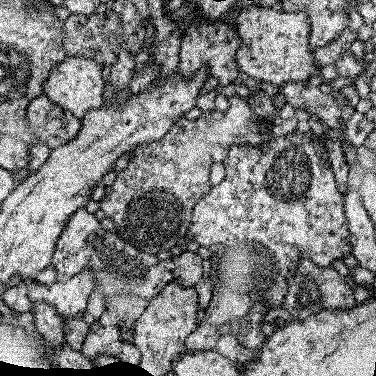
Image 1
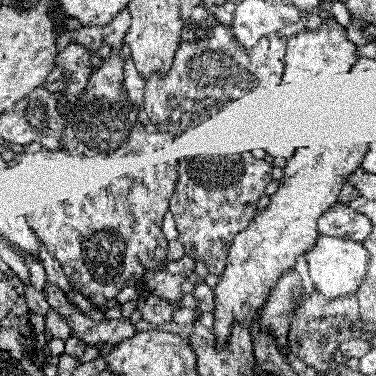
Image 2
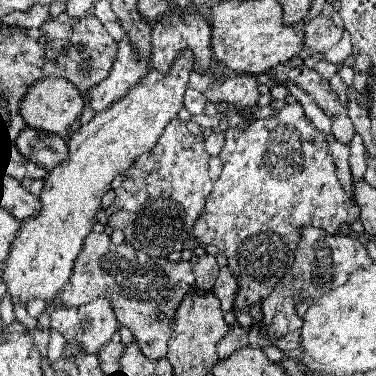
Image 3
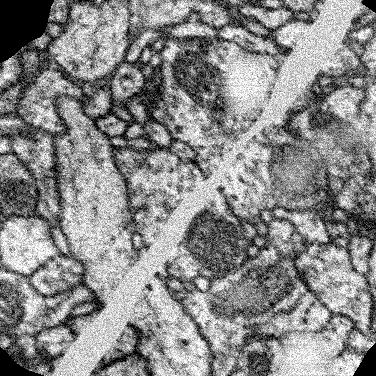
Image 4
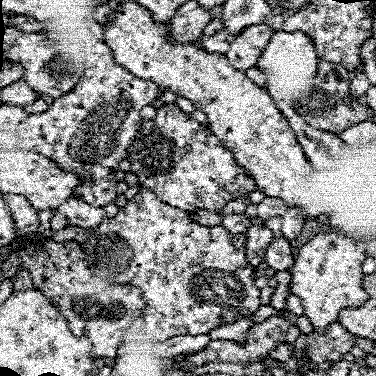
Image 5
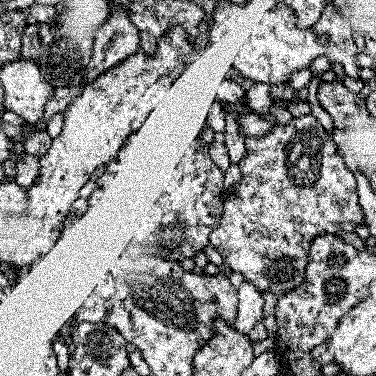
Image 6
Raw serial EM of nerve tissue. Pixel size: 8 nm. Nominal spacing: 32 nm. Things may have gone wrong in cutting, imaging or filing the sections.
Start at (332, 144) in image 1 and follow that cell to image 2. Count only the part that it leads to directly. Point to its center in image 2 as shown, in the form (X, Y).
(52, 267)

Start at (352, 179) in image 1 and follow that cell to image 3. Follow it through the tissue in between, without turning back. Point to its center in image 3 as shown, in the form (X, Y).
(357, 150)

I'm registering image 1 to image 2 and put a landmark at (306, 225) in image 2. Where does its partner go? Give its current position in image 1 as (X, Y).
(88, 130)

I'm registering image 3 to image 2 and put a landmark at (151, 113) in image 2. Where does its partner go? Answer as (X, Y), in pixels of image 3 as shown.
(212, 261)

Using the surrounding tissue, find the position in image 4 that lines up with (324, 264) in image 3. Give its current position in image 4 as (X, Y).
(339, 128)

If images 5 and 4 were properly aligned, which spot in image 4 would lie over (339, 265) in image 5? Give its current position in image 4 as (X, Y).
(82, 43)

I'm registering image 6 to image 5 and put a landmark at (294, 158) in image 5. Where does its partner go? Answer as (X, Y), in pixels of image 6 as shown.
(126, 72)

